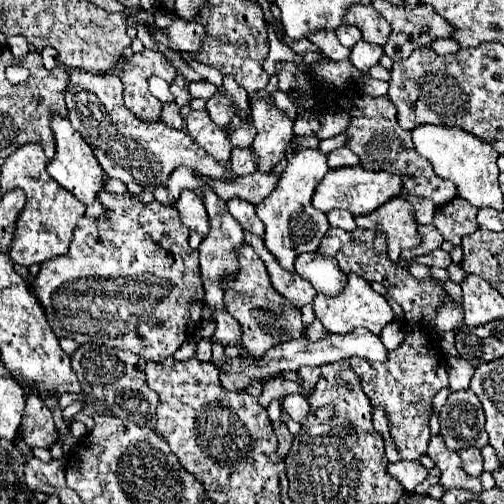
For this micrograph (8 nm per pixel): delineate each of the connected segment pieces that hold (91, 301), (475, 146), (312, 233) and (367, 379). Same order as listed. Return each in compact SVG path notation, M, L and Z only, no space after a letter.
M97 192L97 200L107 210L105 218L81 216L69 252L41 264L39 274L31 282L31 290L39 300L49 326L57 338L71 338L77 344L111 346L131 350L147 362L163 362L189 340L201 324L203 284L199 278L197 250L189 248L185 228L177 216L177 208L159 202L141 202L135 196Z
M423 124L421 128L415 128L411 134L413 134L415 150L433 164L433 170L437 172L437 176L447 178L455 184L459 198L467 200L475 208L487 206L487 208L503 210L503 194L497 182L499 154L489 144L481 144L481 140L477 140L465 130L433 126L433 124Z
M291 144L291 150L287 154L287 168L281 174L281 180L277 188L259 204L255 206L257 216L265 224L265 246L267 250L277 258L281 268L293 270L293 260L303 252L315 252L321 244L321 238L329 230L327 216L313 208L311 198L319 182L329 172L327 168L327 156L323 156L317 148L305 150Z
M405 328L405 340L401 342L401 346L397 350L391 350L387 354L385 362L369 362L359 357L353 356L347 360L349 366L353 368L353 372L357 374L363 392L369 396L371 404L385 410L387 418L389 418L389 432L391 438L399 450L399 456L405 460L417 460L425 454L427 442L429 442L429 416L431 416L431 402L433 396L441 390L447 388L447 362L445 356L439 350L437 344L437 333L417 332L417 328Z

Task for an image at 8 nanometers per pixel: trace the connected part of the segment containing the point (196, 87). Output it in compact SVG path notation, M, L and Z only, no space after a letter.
M189 82L189 92L193 94L193 98L209 100L217 92L217 88L211 82Z

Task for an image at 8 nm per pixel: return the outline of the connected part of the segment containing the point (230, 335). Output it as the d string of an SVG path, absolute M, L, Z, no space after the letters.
M213 312L213 320L215 320L215 340L225 344L237 344L241 342L241 326L239 322L227 312Z

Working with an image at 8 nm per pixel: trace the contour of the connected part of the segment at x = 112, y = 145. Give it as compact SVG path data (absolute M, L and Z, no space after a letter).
M75 70L69 76L69 84L65 90L65 102L67 102L67 110L69 110L69 122L73 124L73 128L83 136L83 140L93 148L101 168L105 170L105 174L109 178L117 178L125 184L139 184L139 186L161 186L169 180L171 172L177 166L187 166L187 168L197 168L199 174L205 176L213 176L213 178L225 178L231 180L233 176L229 176L229 170L221 164L217 164L213 160L213 156L209 156L203 148L197 148L197 144L193 144L193 140L189 140L189 136L183 130L173 130L167 124L159 122L139 122L135 120L135 116L125 108L123 104L123 84L119 80L117 74L113 72L105 72L105 74L93 74L93 72L81 72Z

